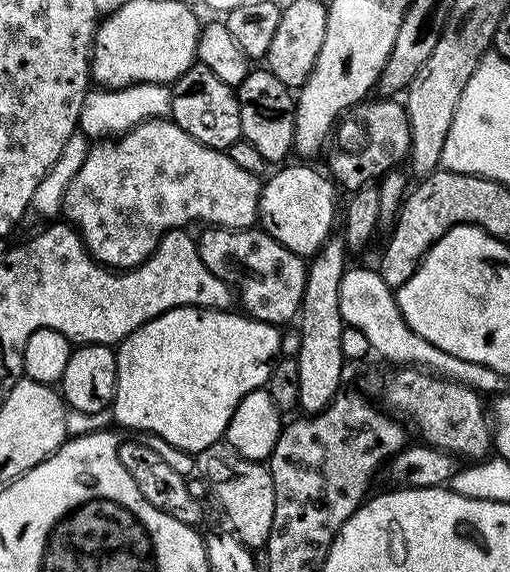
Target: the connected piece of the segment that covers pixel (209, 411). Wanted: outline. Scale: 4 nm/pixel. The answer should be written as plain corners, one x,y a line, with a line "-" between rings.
186,305
182,309
173,309
148,323
144,323
136,331
132,331
117,346
118,355
118,378
116,379
116,391
114,392
114,420
126,431
141,431
144,433
154,433
158,436
159,442
167,446
183,449
185,453
197,455
204,451
204,447
212,447
212,443
223,440
226,436
226,428
244,395
252,391
263,388
270,377
270,366
274,364
279,356
282,347
282,333
279,326
269,325
263,321
258,321
252,316
243,315
241,312
227,311
225,309
193,309
191,305

